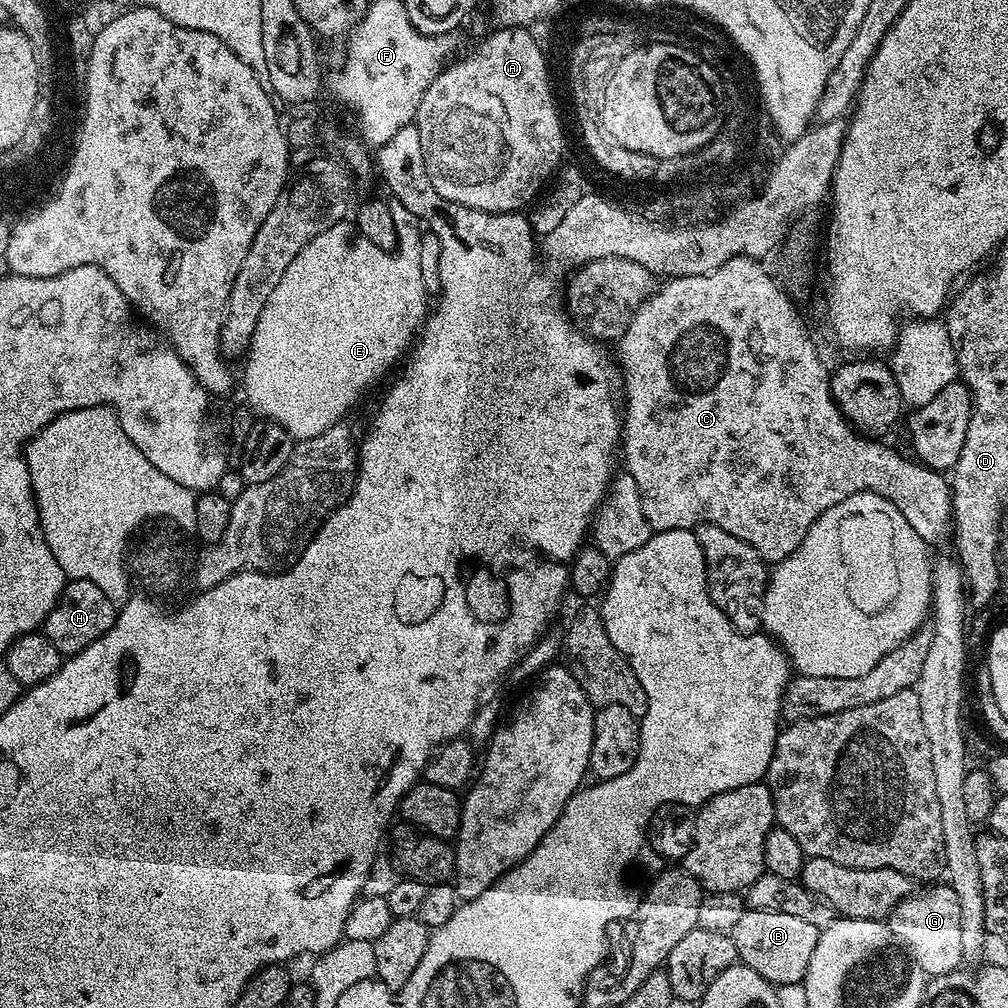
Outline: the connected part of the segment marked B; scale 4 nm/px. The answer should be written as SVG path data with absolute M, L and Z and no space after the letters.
M748 908L730 931L730 935L736 947L737 961L769 980L774 986L779 986L804 983L810 958L818 945L820 931L821 929L806 922L806 918L798 918L794 914Z

